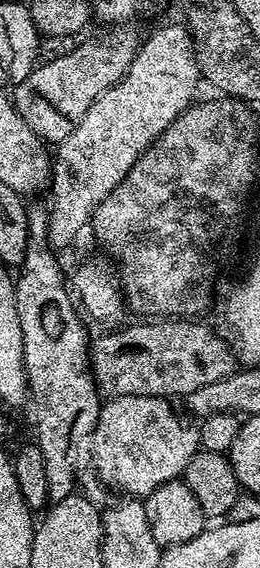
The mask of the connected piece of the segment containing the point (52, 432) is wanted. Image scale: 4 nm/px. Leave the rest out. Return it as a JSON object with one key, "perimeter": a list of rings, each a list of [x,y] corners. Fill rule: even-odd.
{"perimeter":[[[27,204],[27,253],[16,277],[16,302],[18,319],[23,335],[23,361],[26,367],[29,400],[34,417],[35,444],[45,460],[47,493],[56,504],[75,492],[76,481],[89,462],[87,445],[96,429],[102,397],[93,380],[90,368],[90,336],[82,323],[80,311],[69,284],[66,285],[64,271],[57,259],[57,252],[49,243],[49,215],[51,210],[44,204]]]}

